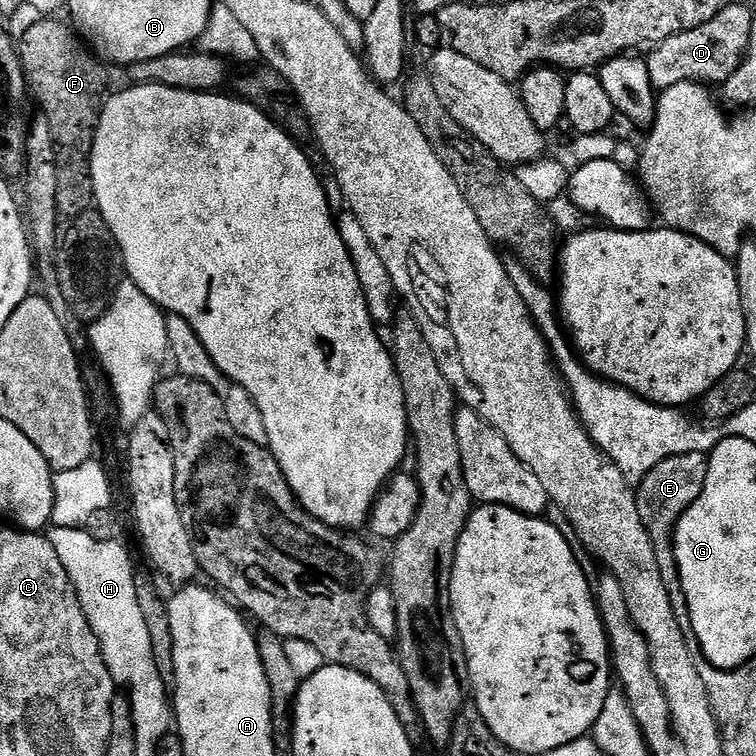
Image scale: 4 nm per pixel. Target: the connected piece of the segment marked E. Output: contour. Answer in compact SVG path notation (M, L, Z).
M702 452L694 454L678 454L674 458L666 458L666 462L658 462L654 470L646 474L646 478L641 480L635 489L636 505L638 514L642 514L642 526L648 528L650 538L654 542L654 554L658 558L658 570L662 570L662 582L670 594L670 606L674 606L674 618L681 622L687 622L690 618L690 606L686 606L686 594L682 594L682 578L678 574L678 562L674 558L674 546L672 545L672 535L676 533L676 524L682 518L682 514L702 494L702 486L706 482L708 473L708 456Z

